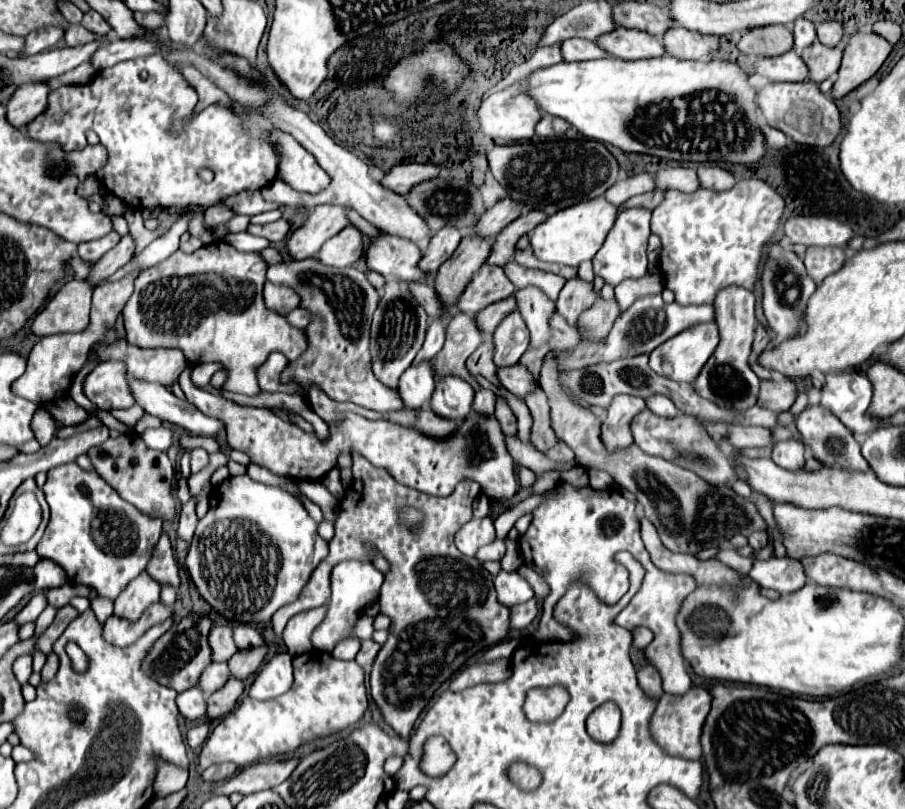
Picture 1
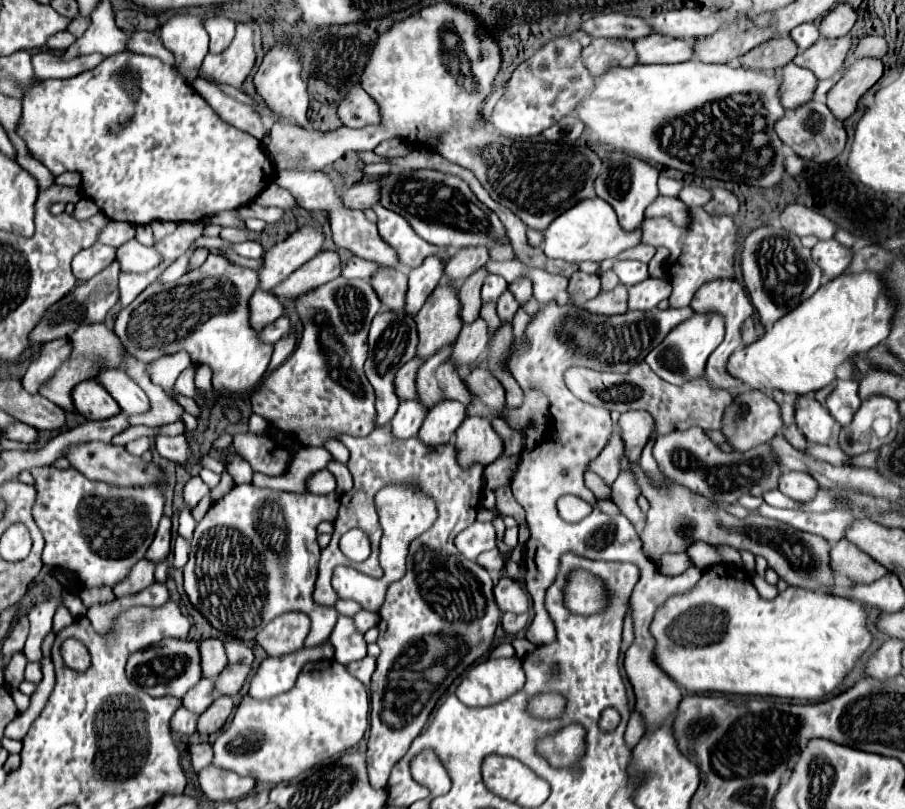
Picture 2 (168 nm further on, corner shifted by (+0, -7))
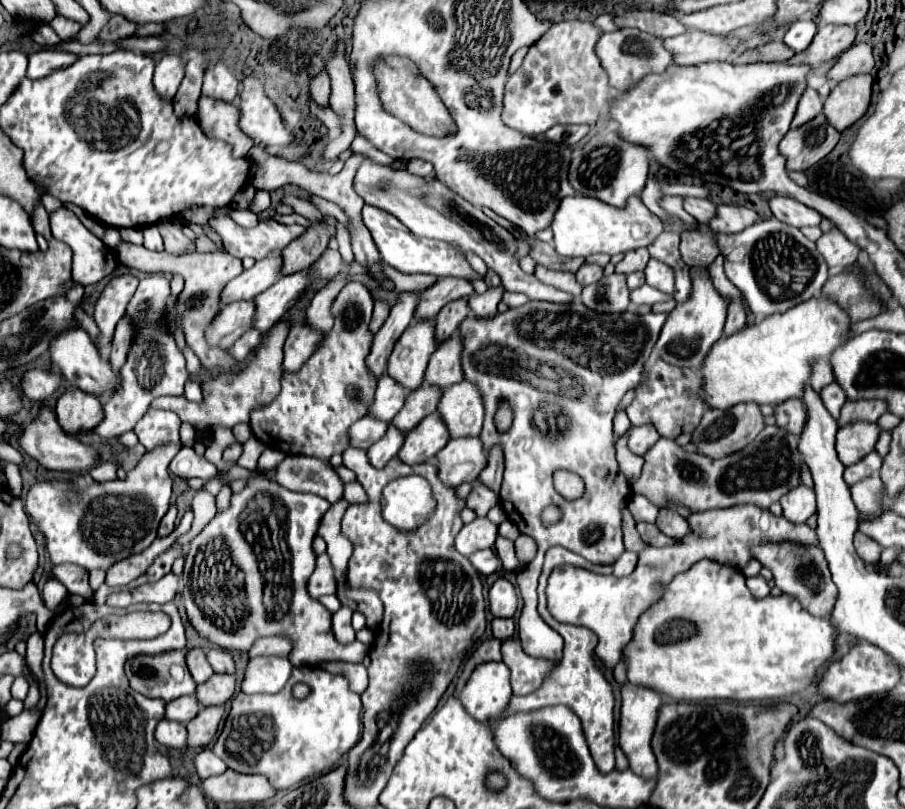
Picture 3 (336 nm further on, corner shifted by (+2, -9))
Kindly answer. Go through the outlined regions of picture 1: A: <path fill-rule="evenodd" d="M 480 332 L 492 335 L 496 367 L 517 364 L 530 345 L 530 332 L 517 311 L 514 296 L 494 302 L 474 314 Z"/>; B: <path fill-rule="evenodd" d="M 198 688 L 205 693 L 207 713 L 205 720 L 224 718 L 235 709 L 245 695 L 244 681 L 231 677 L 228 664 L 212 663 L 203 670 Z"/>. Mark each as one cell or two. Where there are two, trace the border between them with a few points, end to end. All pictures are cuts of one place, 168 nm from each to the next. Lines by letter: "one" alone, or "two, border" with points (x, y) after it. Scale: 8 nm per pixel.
A: two, border (516, 309), (513, 309), (496, 326), (492, 334)
B: two, border (230, 676), (217, 691), (206, 697)

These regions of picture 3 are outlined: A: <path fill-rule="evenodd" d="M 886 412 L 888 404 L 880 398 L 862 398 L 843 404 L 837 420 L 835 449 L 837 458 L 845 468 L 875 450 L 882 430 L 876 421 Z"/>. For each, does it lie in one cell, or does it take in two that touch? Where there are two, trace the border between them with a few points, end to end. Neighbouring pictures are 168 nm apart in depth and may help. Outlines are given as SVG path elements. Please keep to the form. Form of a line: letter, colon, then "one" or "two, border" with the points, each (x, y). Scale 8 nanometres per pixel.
A: two, border (875, 422), (856, 420), (838, 428)

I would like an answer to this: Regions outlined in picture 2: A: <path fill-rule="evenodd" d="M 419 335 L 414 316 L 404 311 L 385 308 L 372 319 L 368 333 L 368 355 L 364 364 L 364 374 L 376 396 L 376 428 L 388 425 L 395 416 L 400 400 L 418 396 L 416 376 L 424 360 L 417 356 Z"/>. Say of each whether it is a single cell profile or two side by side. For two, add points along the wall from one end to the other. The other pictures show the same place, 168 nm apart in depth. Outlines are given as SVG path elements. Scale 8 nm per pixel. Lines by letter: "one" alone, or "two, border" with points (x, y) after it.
A: two, border (416, 356), (406, 362), (394, 375), (395, 394), (400, 399)

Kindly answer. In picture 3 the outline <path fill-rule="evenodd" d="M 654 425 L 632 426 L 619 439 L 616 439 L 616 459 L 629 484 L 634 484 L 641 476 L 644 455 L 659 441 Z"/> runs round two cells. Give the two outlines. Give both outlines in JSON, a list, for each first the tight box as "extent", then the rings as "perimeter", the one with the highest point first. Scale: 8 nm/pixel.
[{"extent":[628,425,661,456],"perimeter":[[[654,425],[632,426],[628,437],[628,447],[635,455],[644,456],[661,438]]]},{"extent":[616,430,644,484],"perimeter":[[[630,430],[625,432],[619,439],[616,439],[616,459],[619,467],[624,473],[629,484],[634,484],[641,476],[644,464],[644,456],[635,455],[629,450],[628,437]]]}]

